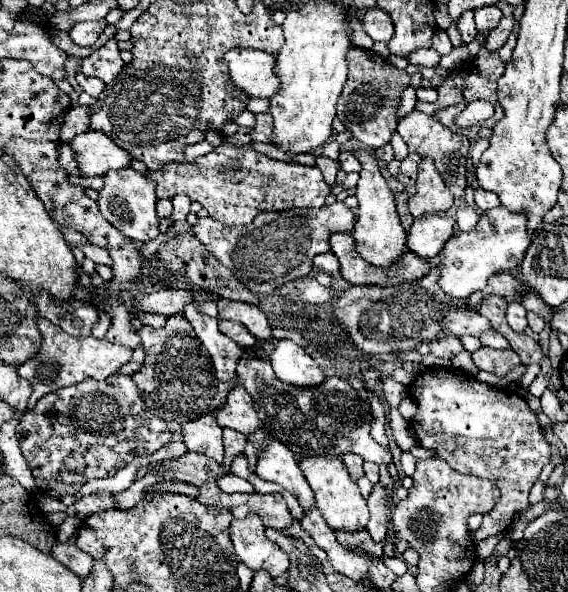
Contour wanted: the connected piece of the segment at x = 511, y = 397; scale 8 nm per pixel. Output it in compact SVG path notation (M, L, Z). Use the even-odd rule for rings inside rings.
M449 368L421 372L409 384L409 394L417 404L411 428L421 446L433 448L453 470L483 476L501 490L497 508L483 515L480 528L473 530L473 542L477 544L489 536L505 532L515 514L527 510L529 490L539 480L541 468L549 462L551 446L541 434L535 412L527 406L525 398Z

